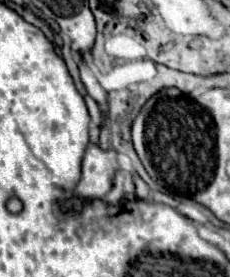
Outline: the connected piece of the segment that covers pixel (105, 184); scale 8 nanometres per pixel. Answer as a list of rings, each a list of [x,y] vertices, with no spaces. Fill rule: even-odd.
[[[89,145],[83,157],[85,169],[81,171],[81,179],[75,187],[77,197],[85,199],[101,199],[113,185],[115,173],[121,169],[115,149],[101,149],[99,145]]]

